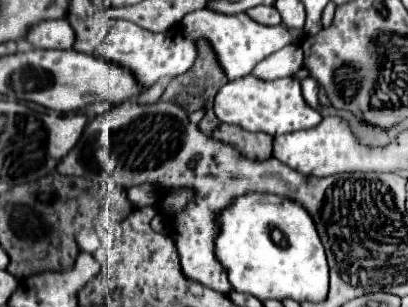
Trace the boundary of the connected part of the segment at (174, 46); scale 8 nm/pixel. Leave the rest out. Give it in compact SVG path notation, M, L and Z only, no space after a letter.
M120 20L118 26L116 24L110 26L110 30L108 30L104 42L100 44L100 48L96 50L96 54L104 60L110 60L110 62L116 62L116 64L128 68L140 80L142 88L150 88L164 76L184 74L194 64L194 60L198 56L196 42L190 40L188 36L184 36L184 30L180 24L176 24L176 26L178 26L178 30L150 32L150 30L144 30L132 22Z

